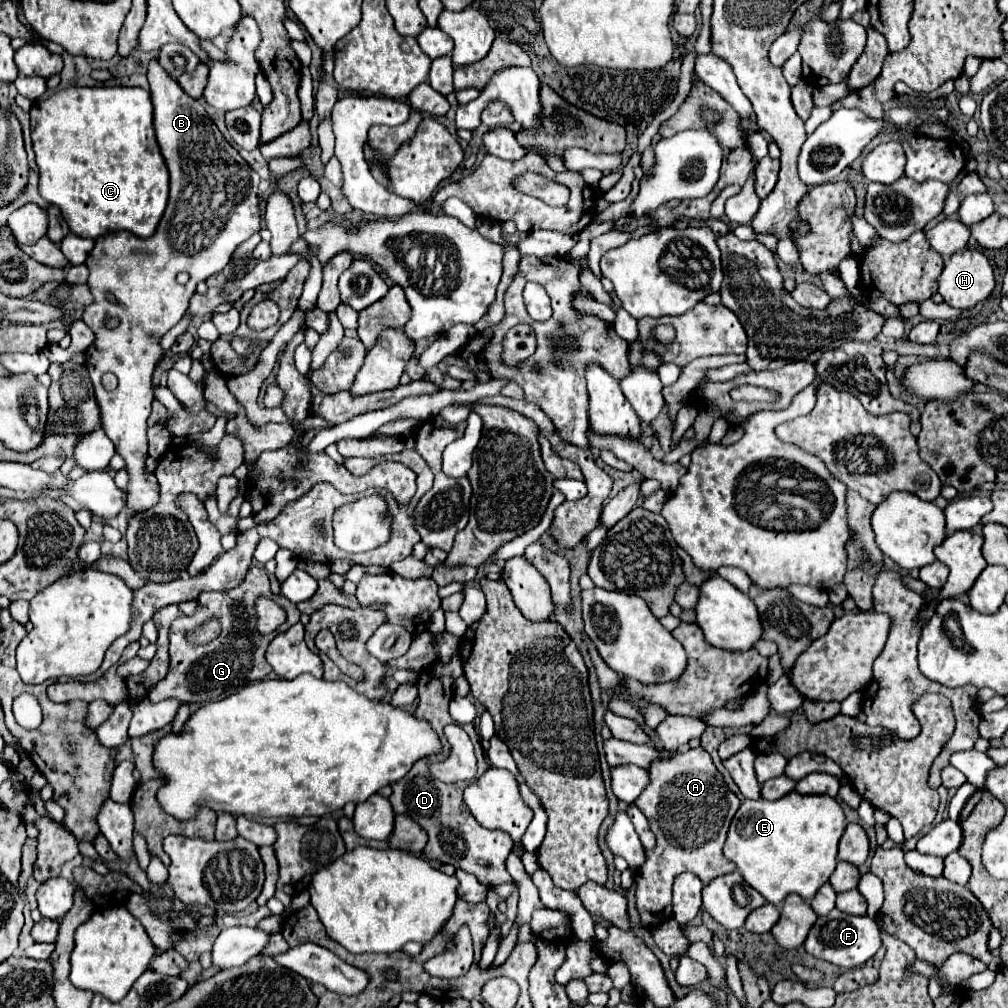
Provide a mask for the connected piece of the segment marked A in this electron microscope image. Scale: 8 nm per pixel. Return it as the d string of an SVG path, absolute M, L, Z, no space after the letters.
M690 748L676 756L658 758L648 766L648 776L650 782L634 800L634 806L648 818L650 830L656 836L656 846L646 850L646 860L636 870L634 884L640 926L650 930L672 918L670 892L674 876L692 872L708 884L718 876L734 872L736 864L722 856L722 846L740 800L726 786L704 748Z

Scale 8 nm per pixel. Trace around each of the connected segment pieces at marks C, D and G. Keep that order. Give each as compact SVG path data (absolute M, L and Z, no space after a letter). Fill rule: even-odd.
M72 86L36 102L30 118L32 148L40 170L40 196L62 210L66 224L76 236L98 238L114 230L128 230L142 238L154 234L168 202L168 168L154 136L148 90Z
M418 762L412 770L398 782L392 784L390 804L396 814L408 814L414 822L418 822L428 832L428 844L424 848L424 858L438 864L452 864L468 874L474 874L480 884L500 886L512 882L504 862L512 852L512 838L502 830L488 830L480 826L470 814L468 806L462 800L462 792L468 782L442 784L436 780L426 762Z
M250 568L240 586L226 592L204 592L198 598L198 612L194 616L180 614L170 628L170 672L166 674L162 684L158 684L154 692L150 692L148 700L160 702L166 698L178 698L186 704L204 704L228 698L230 694L236 694L252 682L266 678L266 674L272 670L264 658L270 640L278 632L284 632L294 626L300 620L300 612L296 604L286 598L280 598L278 604L286 610L288 616L286 622L272 634L260 634L256 630L256 600L260 596L274 598L270 592L268 576L262 568ZM212 618L216 618L222 626L222 642L190 644L188 632L206 624Z

